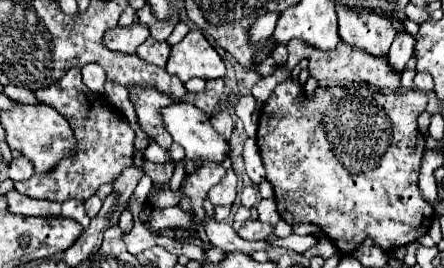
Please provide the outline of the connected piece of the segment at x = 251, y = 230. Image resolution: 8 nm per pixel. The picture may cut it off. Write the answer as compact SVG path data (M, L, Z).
M246 219L246 221L238 227L236 233L238 233L242 239L258 241L258 239L266 239L272 231L274 231L274 225L270 225L270 223L262 223L262 221Z

